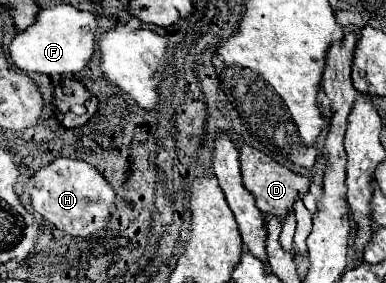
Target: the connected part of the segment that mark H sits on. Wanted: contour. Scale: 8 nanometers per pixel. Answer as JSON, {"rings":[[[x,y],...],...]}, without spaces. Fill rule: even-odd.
{"rings":[[[56,159],[38,169],[36,175],[26,181],[26,193],[30,195],[32,207],[54,227],[74,235],[86,233],[86,237],[106,229],[116,199],[116,189],[108,179],[82,159]]]}

